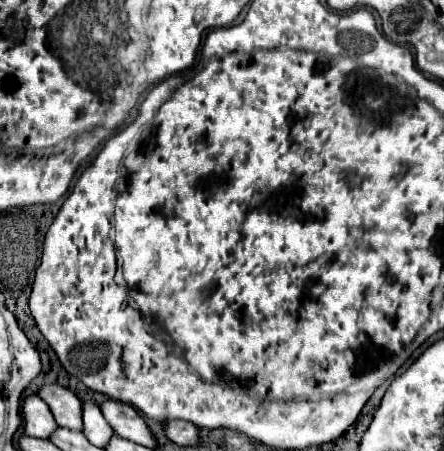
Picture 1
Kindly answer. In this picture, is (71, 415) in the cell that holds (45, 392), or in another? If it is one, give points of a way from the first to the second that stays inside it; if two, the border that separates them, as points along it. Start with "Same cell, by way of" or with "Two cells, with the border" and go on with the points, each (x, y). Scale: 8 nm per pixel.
Same cell, by way of (57, 407)

